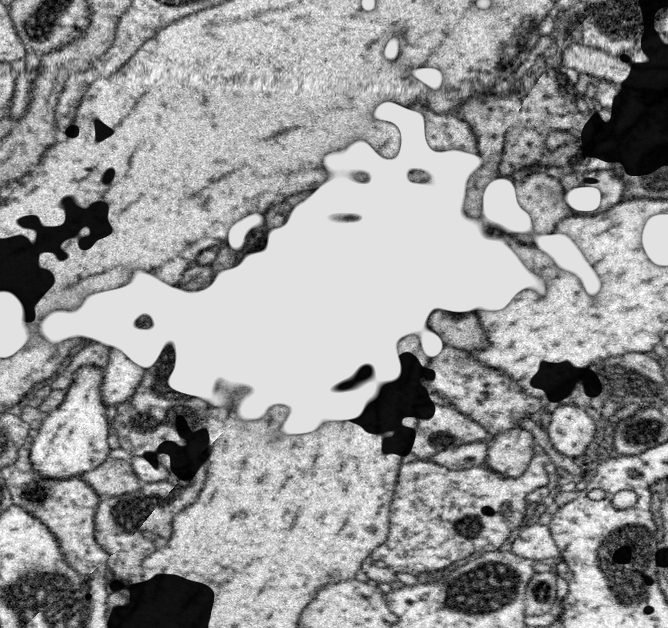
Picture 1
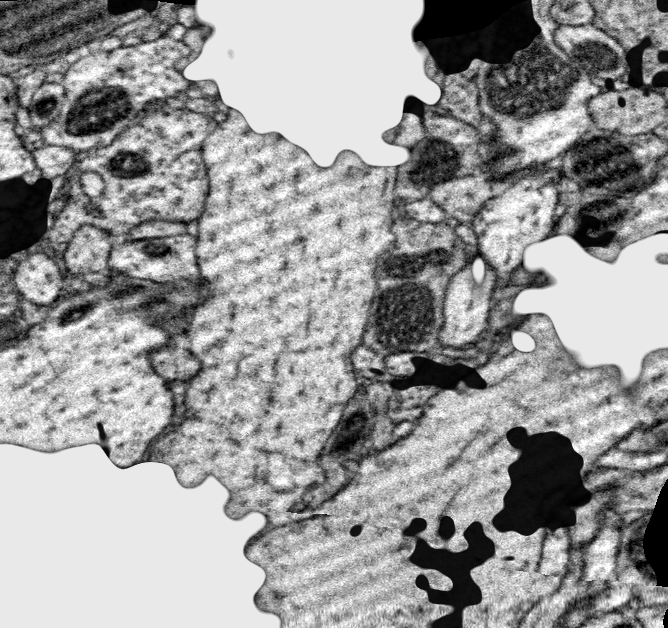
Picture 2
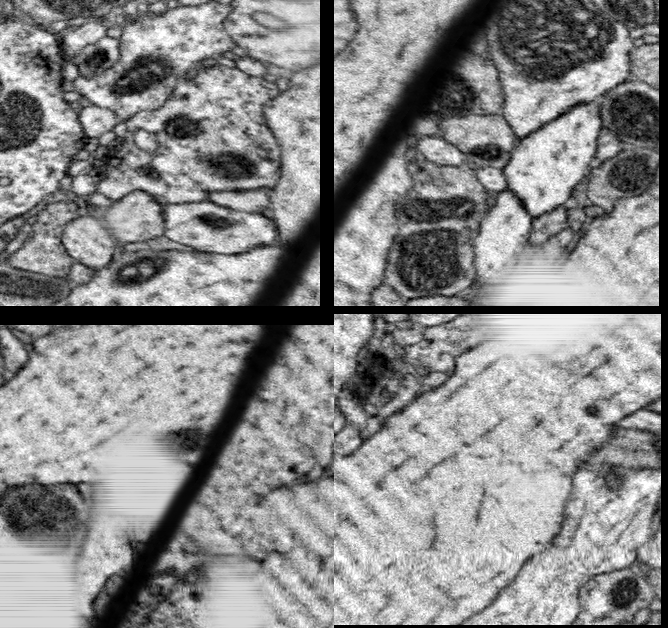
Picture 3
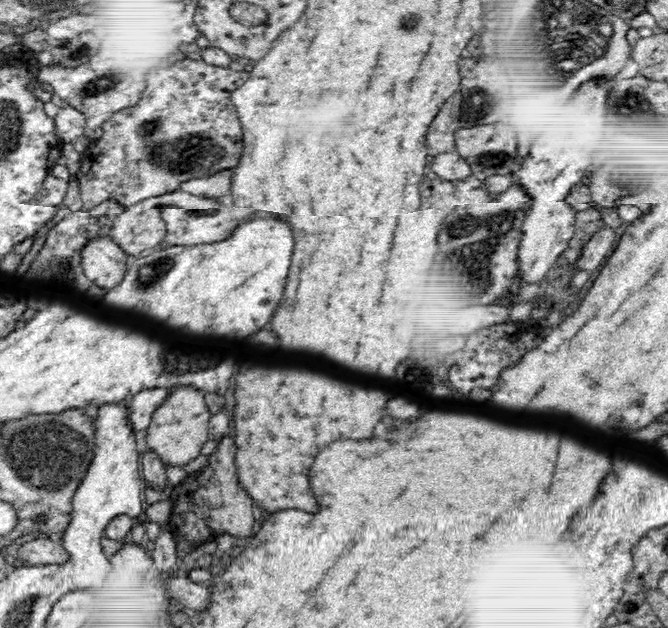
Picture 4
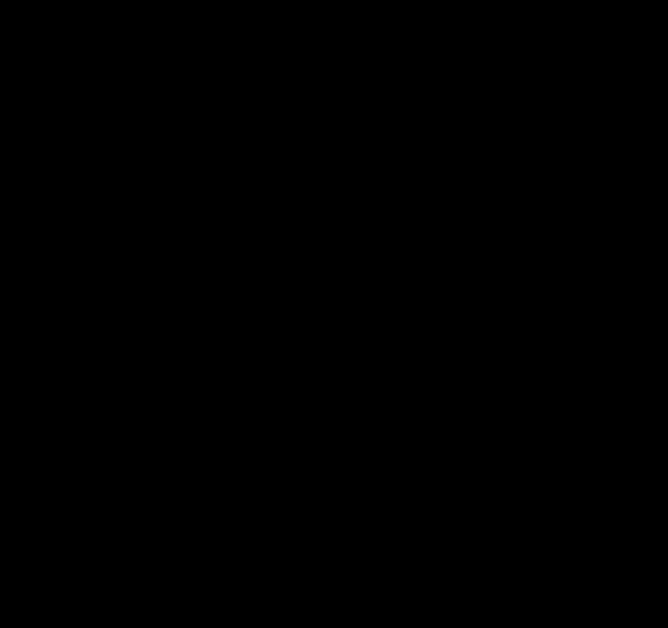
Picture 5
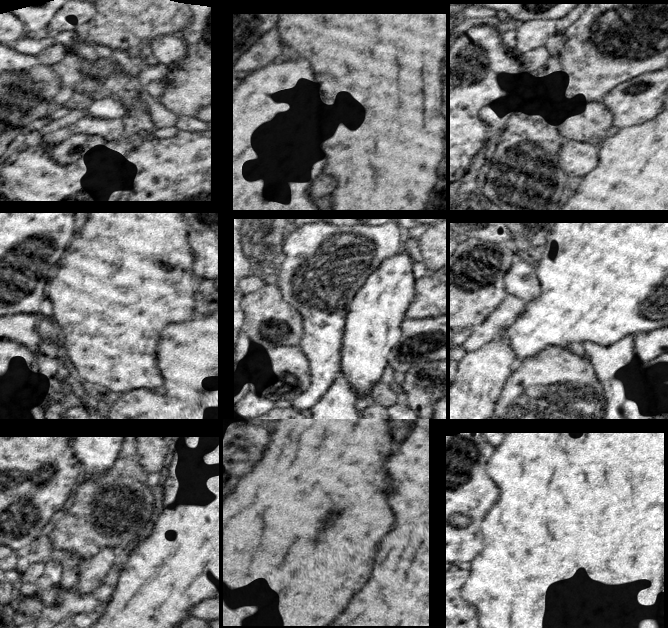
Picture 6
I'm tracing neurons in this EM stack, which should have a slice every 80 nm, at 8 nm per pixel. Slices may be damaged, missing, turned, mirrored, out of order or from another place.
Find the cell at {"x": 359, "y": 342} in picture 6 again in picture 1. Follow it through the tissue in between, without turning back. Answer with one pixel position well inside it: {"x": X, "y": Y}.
{"x": 72, "y": 439}

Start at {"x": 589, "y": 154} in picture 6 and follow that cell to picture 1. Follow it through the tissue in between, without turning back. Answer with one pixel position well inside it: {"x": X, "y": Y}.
{"x": 570, "y": 430}

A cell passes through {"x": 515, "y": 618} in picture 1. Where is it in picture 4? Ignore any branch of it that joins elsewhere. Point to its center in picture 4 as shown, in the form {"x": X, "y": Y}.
{"x": 116, "y": 79}

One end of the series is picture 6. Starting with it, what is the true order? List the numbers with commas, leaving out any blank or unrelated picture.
6, 4, 3, 2, 1

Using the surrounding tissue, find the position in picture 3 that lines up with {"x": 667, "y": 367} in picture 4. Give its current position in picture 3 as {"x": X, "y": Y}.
{"x": 639, "y": 361}

